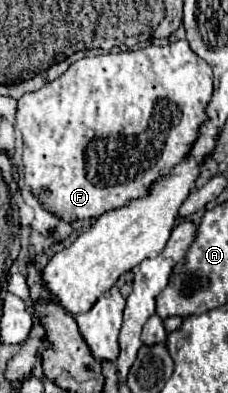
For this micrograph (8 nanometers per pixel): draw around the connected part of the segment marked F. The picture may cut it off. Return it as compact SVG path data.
M174 41L164 47L150 45L140 51L124 51L124 53L108 53L108 55L96 55L96 57L86 57L68 67L64 75L54 79L52 83L46 83L40 91L26 93L18 101L18 111L16 111L16 127L22 131L24 139L24 179L26 185L30 187L32 195L40 201L44 209L50 209L58 219L66 223L74 223L80 219L90 219L98 217L110 209L126 205L134 197L144 197L146 189L152 181L168 173L174 165L178 165L186 155L188 147L196 141L198 137L198 127L206 119L206 105L212 95L212 69L210 65L200 59L196 53L192 53L188 41Z

